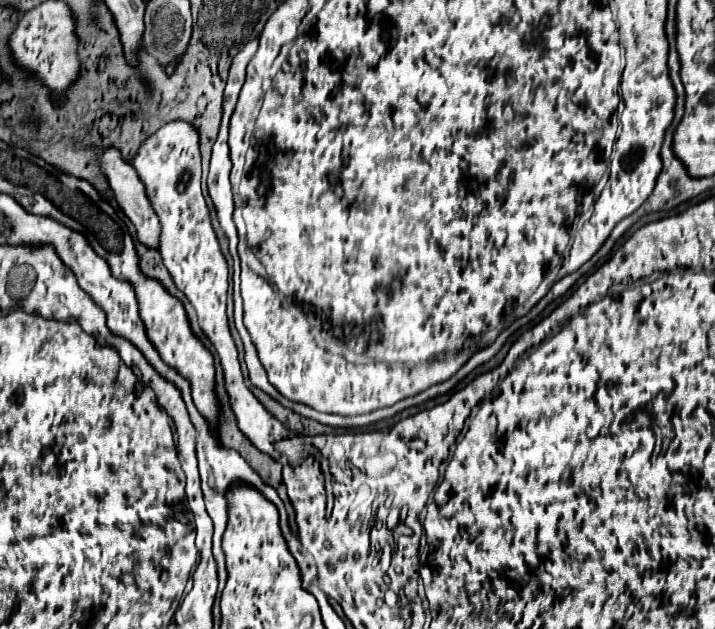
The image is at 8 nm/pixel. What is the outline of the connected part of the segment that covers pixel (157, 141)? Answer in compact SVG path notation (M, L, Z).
M173 121L163 125L153 137L149 137L133 159L133 167L147 187L147 197L161 221L161 257L171 273L177 289L189 299L197 311L197 321L201 331L213 343L225 377L225 389L229 393L231 409L237 417L241 433L269 457L277 457L279 463L285 463L285 455L277 453L275 441L287 439L287 429L257 401L257 397L247 389L237 359L237 347L229 333L225 301L227 301L227 261L221 253L217 235L211 225L209 209L201 193L201 155L199 155L199 133L191 129L185 121Z

